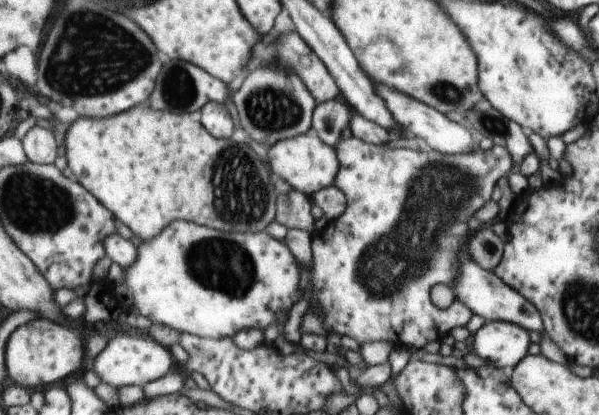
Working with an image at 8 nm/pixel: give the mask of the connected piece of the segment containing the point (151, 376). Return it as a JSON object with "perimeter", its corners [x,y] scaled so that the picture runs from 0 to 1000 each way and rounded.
{"perimeter":[[[209,802],[185,812],[179,822],[169,848],[157,860],[154,892],[169,920],[179,923],[185,933],[237,930],[275,906],[285,884],[285,863],[280,839],[255,822],[244,805],[219,812]]]}

